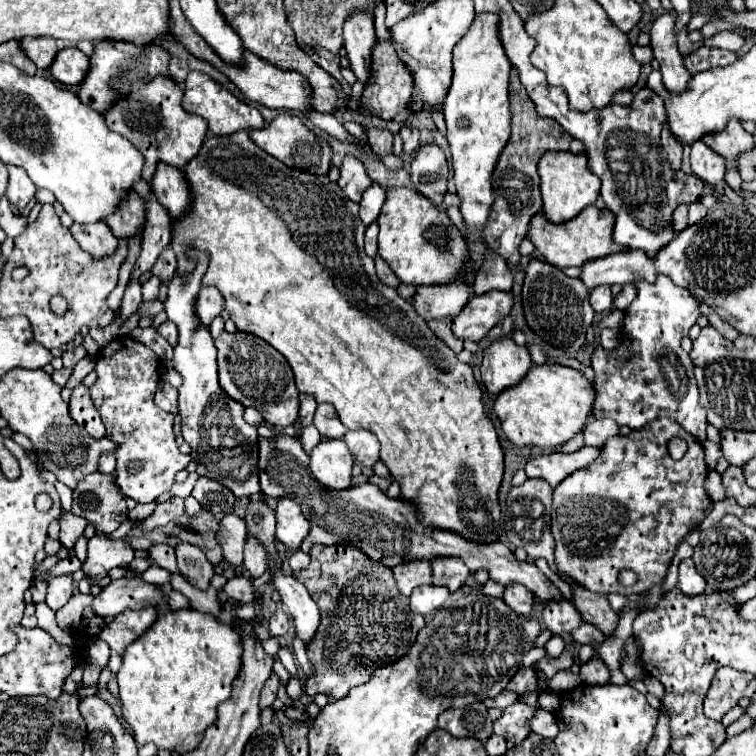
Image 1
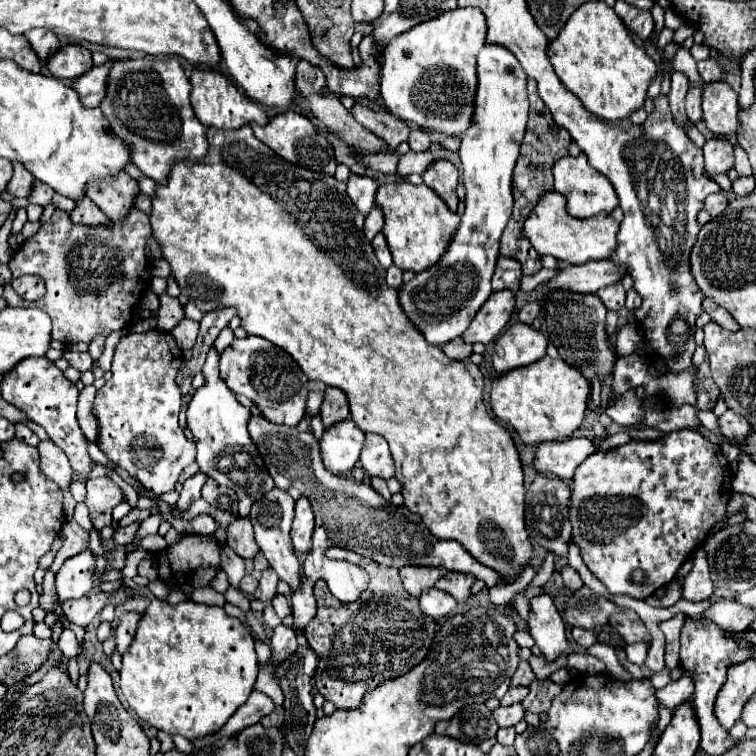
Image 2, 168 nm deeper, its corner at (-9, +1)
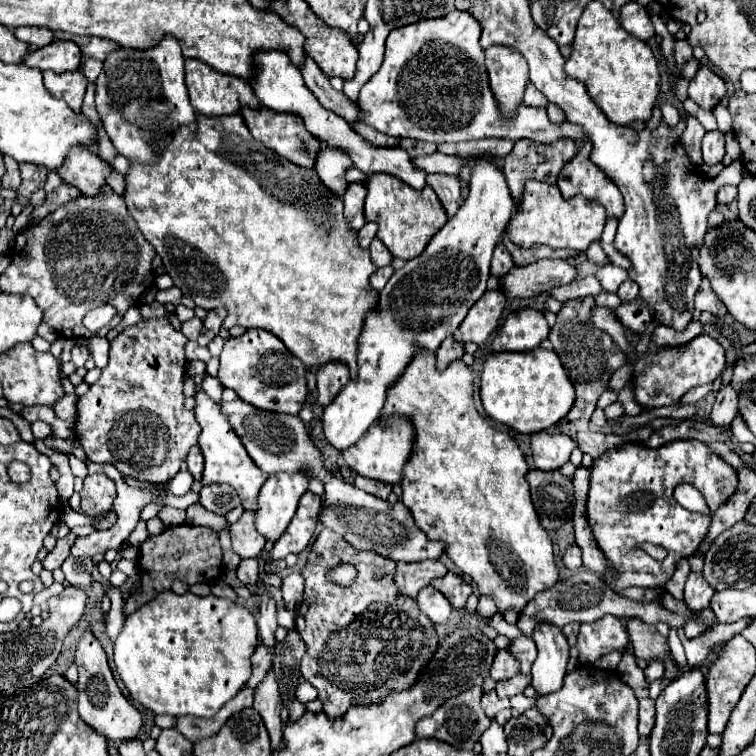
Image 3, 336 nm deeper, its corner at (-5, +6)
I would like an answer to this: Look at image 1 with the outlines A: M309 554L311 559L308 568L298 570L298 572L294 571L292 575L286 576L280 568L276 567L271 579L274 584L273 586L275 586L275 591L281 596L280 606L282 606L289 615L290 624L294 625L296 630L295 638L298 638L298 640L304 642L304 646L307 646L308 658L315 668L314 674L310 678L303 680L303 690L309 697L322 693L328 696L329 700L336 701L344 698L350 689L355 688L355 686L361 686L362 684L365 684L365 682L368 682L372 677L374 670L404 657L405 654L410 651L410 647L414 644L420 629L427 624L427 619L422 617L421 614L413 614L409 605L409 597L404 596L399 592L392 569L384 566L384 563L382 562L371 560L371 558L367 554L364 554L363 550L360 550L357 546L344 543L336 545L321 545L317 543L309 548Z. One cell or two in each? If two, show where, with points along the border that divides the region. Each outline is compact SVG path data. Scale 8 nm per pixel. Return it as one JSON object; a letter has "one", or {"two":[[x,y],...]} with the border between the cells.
{"A":{"two":[[290,575],[305,587],[320,614],[319,625],[313,637],[307,643],[307,647]]}}

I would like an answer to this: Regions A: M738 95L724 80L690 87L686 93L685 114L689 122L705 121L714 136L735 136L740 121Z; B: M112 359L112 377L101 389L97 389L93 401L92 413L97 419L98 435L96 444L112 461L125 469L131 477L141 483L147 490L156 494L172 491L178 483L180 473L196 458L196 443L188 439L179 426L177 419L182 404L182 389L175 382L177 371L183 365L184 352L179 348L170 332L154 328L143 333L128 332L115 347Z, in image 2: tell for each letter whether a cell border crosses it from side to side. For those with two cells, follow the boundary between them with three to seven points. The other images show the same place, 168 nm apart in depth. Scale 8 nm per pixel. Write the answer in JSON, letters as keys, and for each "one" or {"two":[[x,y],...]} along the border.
{"A":{"two":[[701,85],[700,108],[702,118]]},"B":"one"}

